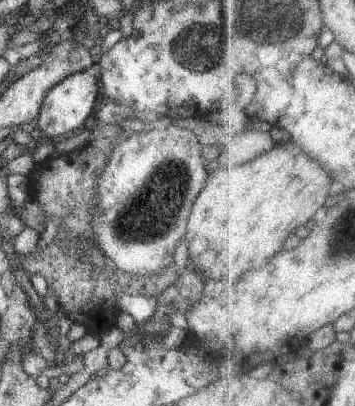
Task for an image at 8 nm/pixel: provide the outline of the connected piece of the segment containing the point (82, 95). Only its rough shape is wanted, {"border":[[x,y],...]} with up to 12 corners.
{"border":[[86,70],[43,98],[37,127],[54,141],[81,128],[99,88]]}

